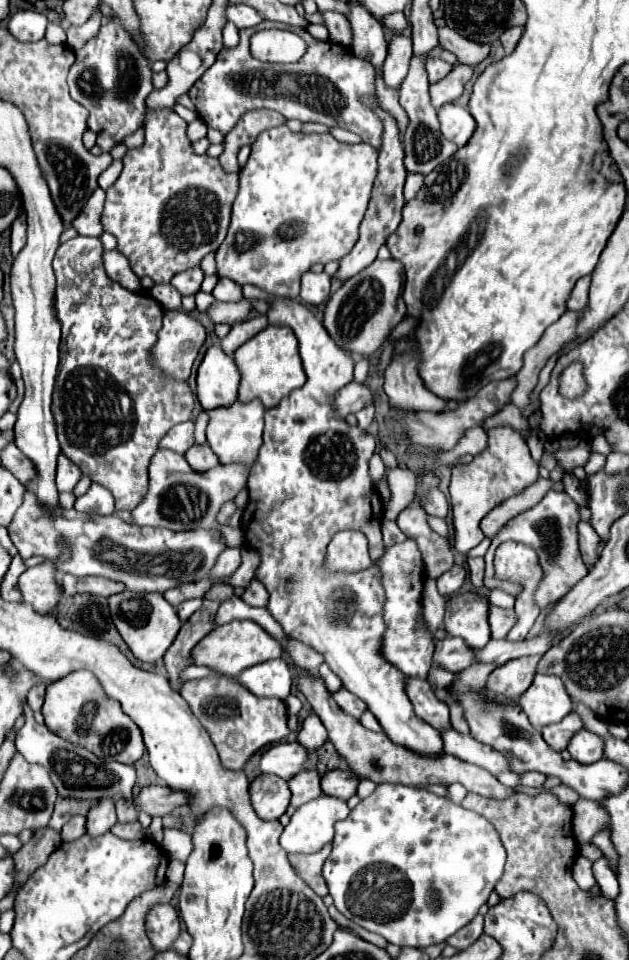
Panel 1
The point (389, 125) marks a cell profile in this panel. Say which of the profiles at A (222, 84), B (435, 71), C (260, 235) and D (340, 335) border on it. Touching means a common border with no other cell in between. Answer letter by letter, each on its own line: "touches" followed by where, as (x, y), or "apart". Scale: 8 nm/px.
A: touches (373, 113)
B: apart
C: touches (366, 207)
D: touches (361, 270)

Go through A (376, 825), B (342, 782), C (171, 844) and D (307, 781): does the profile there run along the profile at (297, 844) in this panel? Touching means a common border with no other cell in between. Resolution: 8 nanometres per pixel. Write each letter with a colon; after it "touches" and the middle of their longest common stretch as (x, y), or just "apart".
A: touches (336, 823)
B: touches (333, 796)
C: apart
D: touches (309, 801)

